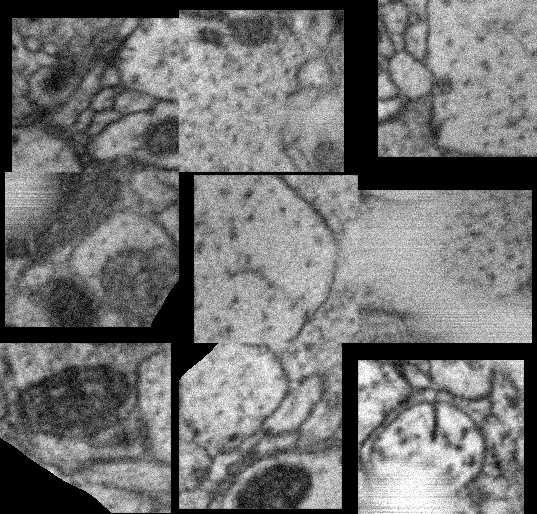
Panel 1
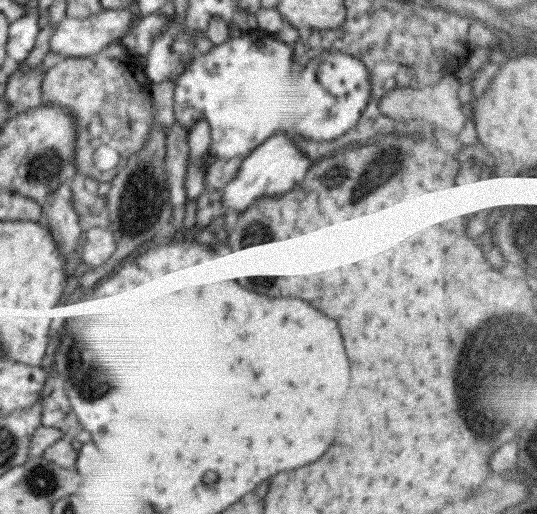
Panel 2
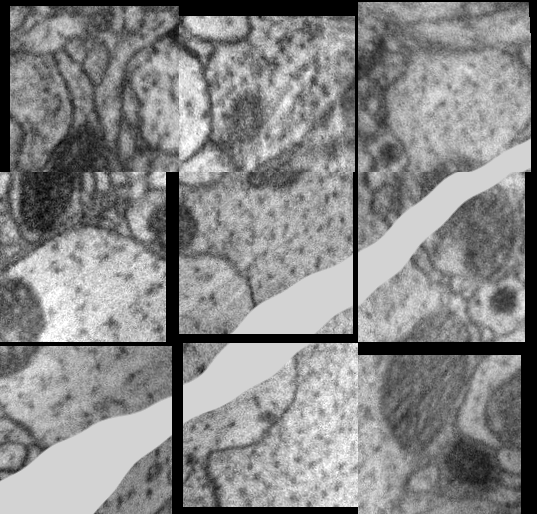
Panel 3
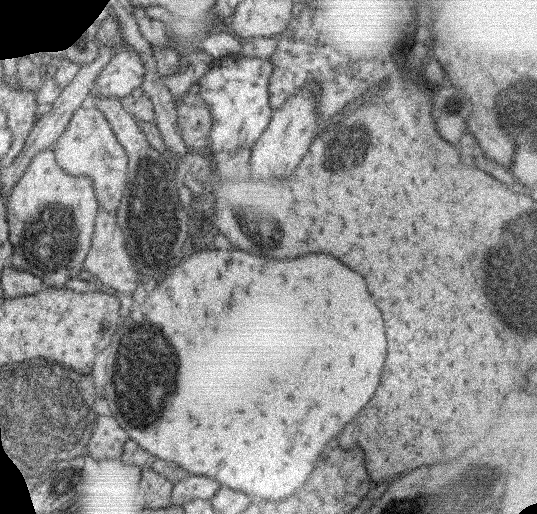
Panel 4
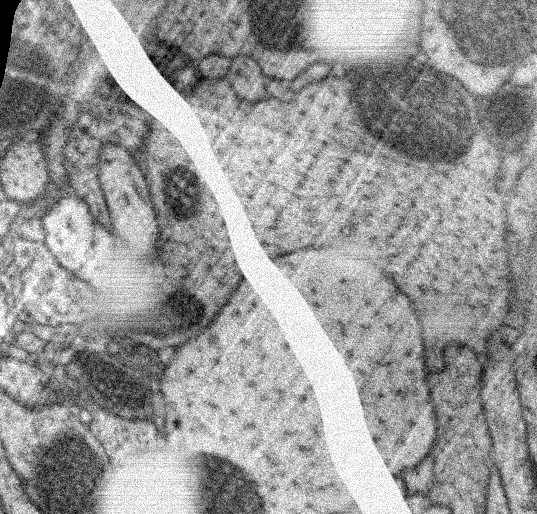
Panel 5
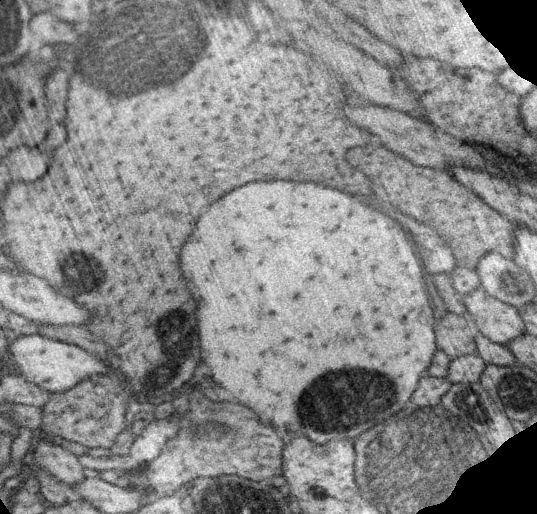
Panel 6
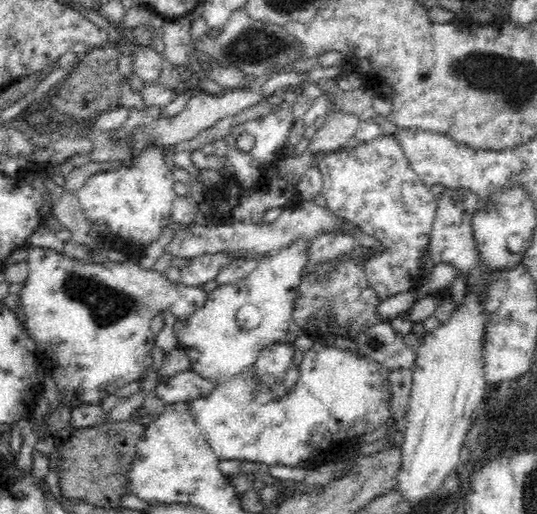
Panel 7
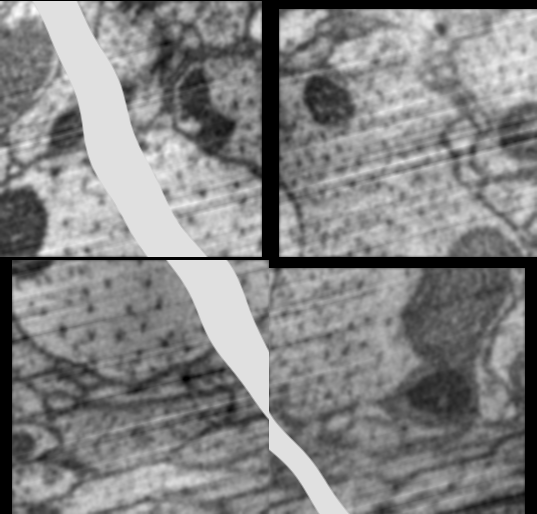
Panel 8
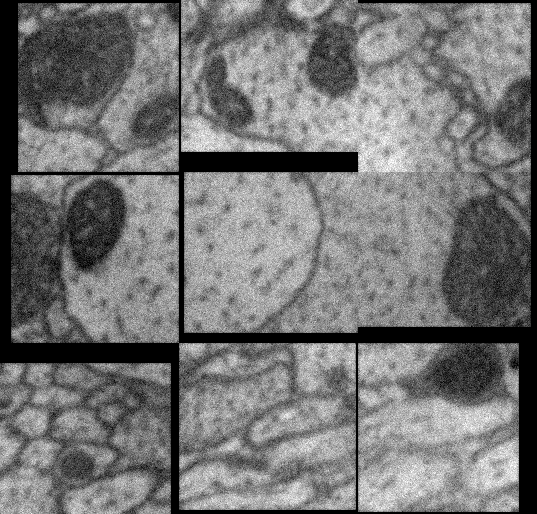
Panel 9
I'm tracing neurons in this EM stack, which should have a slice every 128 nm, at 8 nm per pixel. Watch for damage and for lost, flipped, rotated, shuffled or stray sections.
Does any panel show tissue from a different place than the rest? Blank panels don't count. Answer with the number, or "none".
7

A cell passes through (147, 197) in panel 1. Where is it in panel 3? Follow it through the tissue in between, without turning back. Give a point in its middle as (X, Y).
(505, 305)

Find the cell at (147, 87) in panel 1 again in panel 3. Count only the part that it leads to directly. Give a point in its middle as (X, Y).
(177, 84)

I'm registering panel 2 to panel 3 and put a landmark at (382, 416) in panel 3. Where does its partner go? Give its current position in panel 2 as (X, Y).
(453, 388)

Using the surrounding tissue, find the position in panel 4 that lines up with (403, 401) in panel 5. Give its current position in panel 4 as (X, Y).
(290, 431)

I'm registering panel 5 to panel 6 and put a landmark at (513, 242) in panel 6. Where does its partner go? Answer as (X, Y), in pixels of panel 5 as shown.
(467, 513)

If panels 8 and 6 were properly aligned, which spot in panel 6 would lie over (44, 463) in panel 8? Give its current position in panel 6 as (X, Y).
(502, 247)

